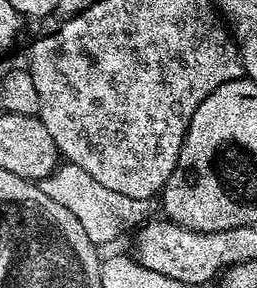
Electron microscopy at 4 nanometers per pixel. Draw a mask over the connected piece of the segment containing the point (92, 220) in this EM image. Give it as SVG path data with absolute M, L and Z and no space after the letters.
M60 163L51 175L43 179L41 186L45 194L53 198L53 202L61 202L65 210L69 210L79 219L81 226L85 226L89 238L96 246L109 243L114 236L122 234L123 228L129 228L133 224L134 226L142 225L148 215L146 214L149 207L148 201L129 198L125 194L119 194L106 186L101 186L101 182L85 174L85 170L81 170L81 166L76 164Z

